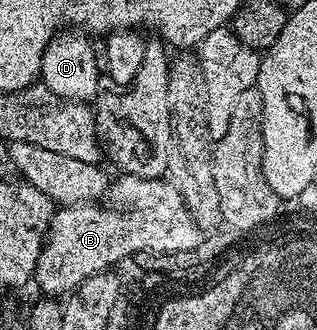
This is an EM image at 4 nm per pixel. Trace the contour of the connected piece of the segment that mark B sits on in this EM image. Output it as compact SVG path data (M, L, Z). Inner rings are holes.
M122 174L118 176L118 179L114 178L113 181L109 183L109 189L106 191L104 201L99 205L99 210L94 210L93 205L81 205L81 206L63 206L61 208L55 209L54 219L50 221L50 233L46 235L46 242L42 245L42 251L40 252L40 260L36 264L34 269L33 281L38 282L38 286L42 289L41 293L46 296L69 296L74 293L76 287L80 284L84 284L84 280L88 280L92 276L101 274L103 272L109 271L114 268L117 262L122 262L125 260L133 259L134 254L140 252L156 253L156 254L168 254L177 253L183 246L193 245L193 227L190 226L190 221L186 220L176 220L174 226L170 222L170 226L166 228L166 190L170 190L170 186L163 185L160 182L160 178L136 178L131 174Z

